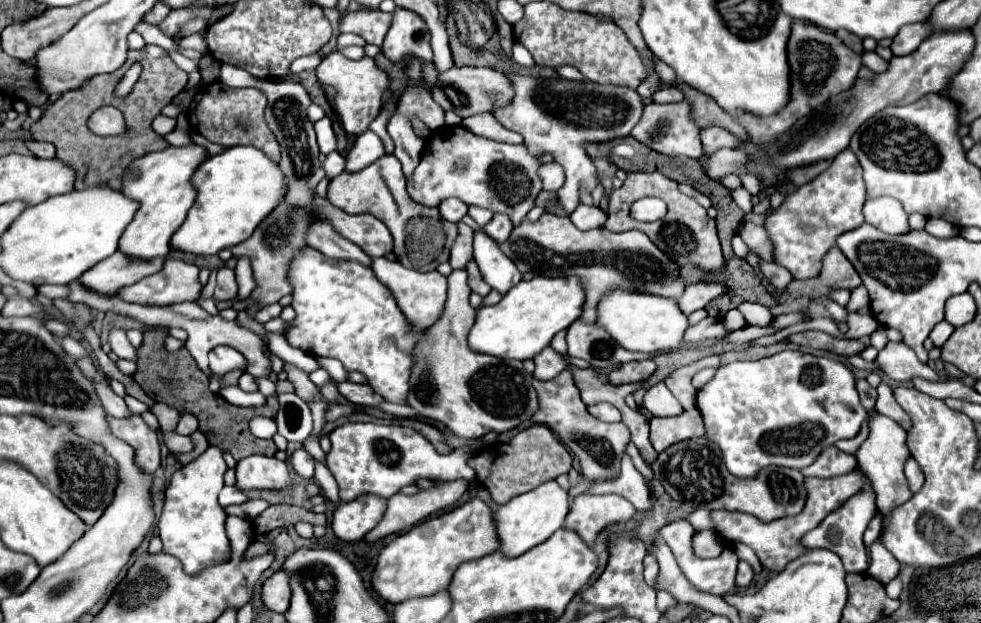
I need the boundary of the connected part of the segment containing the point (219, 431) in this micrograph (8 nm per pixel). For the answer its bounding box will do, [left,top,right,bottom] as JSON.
[134,329,294,461]

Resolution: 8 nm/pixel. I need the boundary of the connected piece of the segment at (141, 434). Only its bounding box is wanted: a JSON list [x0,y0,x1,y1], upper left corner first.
[110,415,160,473]

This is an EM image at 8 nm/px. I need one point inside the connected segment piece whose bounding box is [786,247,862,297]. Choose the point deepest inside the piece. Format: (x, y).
(838, 273)

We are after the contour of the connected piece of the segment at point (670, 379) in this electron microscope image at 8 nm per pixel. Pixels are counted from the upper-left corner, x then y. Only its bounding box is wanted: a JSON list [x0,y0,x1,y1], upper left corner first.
[664,355,722,411]

